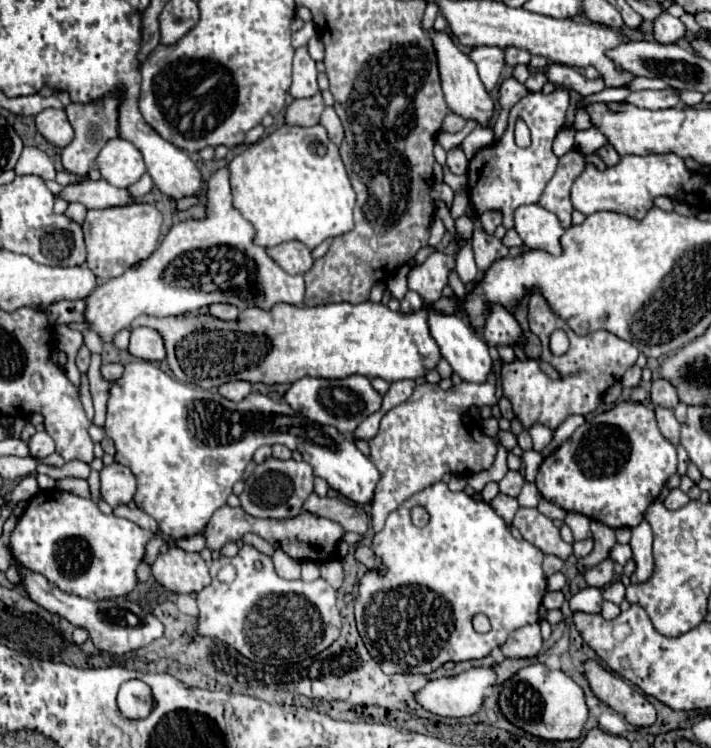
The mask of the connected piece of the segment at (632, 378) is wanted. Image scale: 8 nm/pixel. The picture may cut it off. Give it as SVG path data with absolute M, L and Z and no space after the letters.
M631 366L631 368L625 372L625 376L621 378L621 384L623 384L625 388L635 388L639 382L641 382L641 368L639 368L639 366Z

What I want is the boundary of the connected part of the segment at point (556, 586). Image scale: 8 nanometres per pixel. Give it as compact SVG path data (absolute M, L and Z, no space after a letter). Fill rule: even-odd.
M555 572L547 578L547 590L563 590L563 586L567 586L567 578L563 572Z

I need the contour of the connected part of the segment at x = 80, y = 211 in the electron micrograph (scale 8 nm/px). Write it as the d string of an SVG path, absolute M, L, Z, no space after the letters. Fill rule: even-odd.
M73 202L73 204L69 204L69 208L65 210L65 214L67 214L71 220L83 224L83 220L85 220L85 216L87 216L87 208L85 208L83 204L79 204L79 202Z

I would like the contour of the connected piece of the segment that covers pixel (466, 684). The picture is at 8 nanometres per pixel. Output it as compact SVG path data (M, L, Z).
M471 668L465 670L457 676L447 676L447 678L437 678L429 680L419 692L415 692L415 700L429 712L445 718L461 718L461 716L471 716L481 708L483 702L483 692L491 688L495 682L495 672L491 668Z

